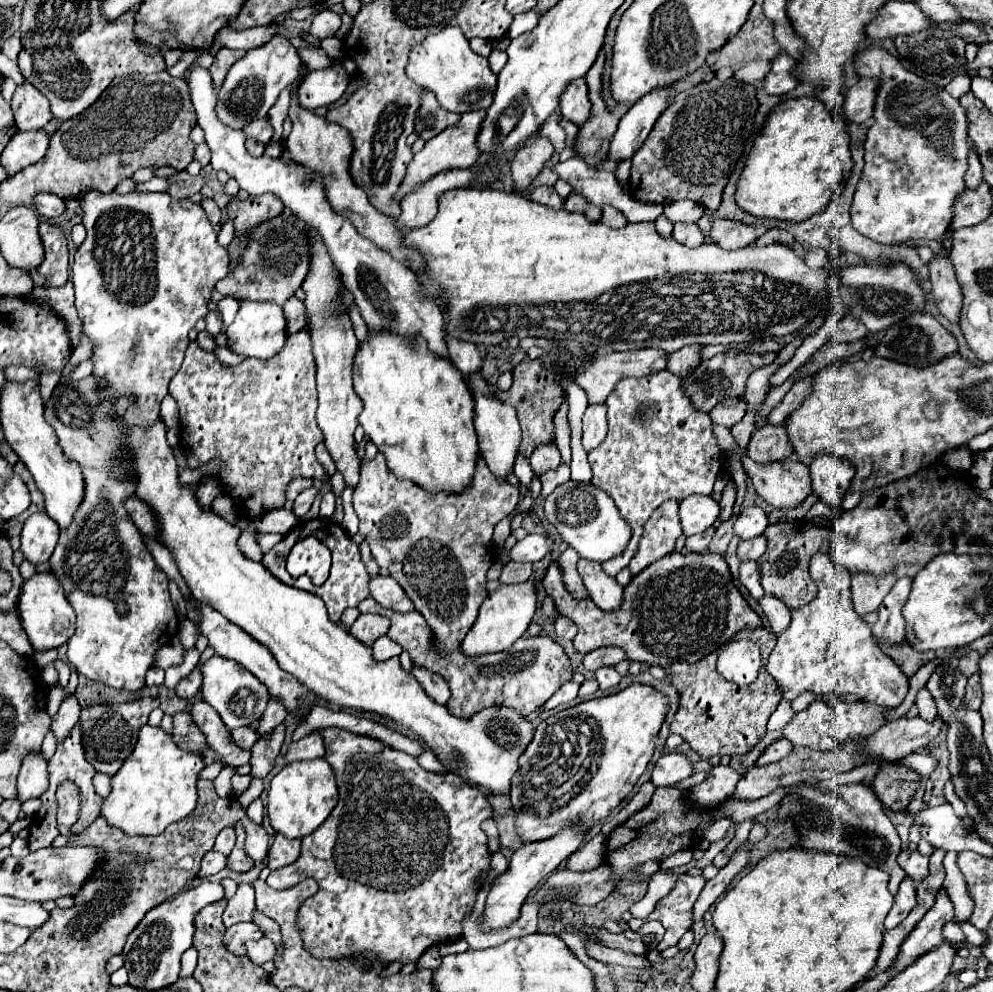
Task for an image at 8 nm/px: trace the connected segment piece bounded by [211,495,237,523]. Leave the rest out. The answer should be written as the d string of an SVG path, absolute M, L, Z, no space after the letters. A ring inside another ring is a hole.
M227 495L215 497L211 509L215 509L219 513L219 517L223 517L227 523L235 523L237 521L237 517L233 517L233 501L231 501L231 497L227 499Z

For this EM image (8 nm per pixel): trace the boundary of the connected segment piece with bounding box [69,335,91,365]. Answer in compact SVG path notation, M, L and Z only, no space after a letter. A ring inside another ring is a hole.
M83 335L83 339L81 339L81 345L71 353L71 357L69 357L69 363L71 365L79 365L81 361L85 361L85 359L89 359L89 355L91 355L91 345L89 345L89 339Z

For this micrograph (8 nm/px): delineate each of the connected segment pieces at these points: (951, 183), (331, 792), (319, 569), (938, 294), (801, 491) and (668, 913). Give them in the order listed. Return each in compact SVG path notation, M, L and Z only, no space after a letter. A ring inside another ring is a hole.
M867 47L855 59L855 71L861 77L875 77L879 81L875 99L875 123L865 139L865 169L857 183L851 221L853 227L879 243L895 245L903 241L939 239L951 225L953 205L965 191L965 171L971 151L967 137L967 115L959 99L951 97L943 87L937 87L915 73L907 71L899 59L881 47Z
M309 733L307 737L289 745L285 753L285 761L291 765L285 765L277 773L277 777L273 777L267 797L267 815L275 833L285 835L287 839L303 839L311 835L337 805L337 785L331 765L325 759L317 759L323 755L325 755L325 747L319 733Z
M315 536L305 537L295 543L291 555L287 557L287 571L291 577L309 575L313 585L323 585L329 577L331 551Z
M949 255L933 257L929 263L931 271L931 295L939 307L939 313L949 323L959 323L959 309L963 305L963 293L955 279L953 265L949 261Z
M793 459L769 463L769 465L757 465L757 473L753 475L751 481L757 493L767 503L775 501L769 505L777 509L795 509L813 491L809 467Z
M687 873L679 875L679 879L675 883L675 889L669 895L665 895L663 899L659 899L655 911L647 919L631 917L629 919L629 927L633 931L639 931L639 927L645 921L657 919L665 927L665 935L659 941L657 951L661 953L663 949L667 949L671 945L677 945L681 935L691 931L691 925L693 925L693 905L697 901L699 893L703 891L705 883L707 883L707 879L703 875L697 875L697 877L687 875Z

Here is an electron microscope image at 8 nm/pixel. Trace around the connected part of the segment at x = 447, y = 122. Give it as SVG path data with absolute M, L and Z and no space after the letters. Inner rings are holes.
M421 91L421 119L415 119L415 133L429 141L431 137L439 135L443 129L455 125L461 115L443 109L431 91Z

